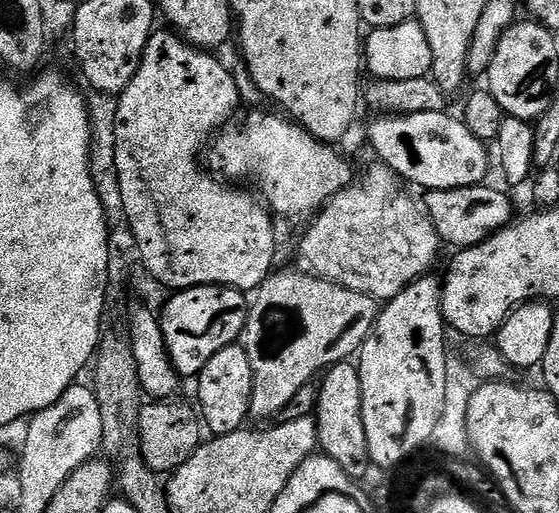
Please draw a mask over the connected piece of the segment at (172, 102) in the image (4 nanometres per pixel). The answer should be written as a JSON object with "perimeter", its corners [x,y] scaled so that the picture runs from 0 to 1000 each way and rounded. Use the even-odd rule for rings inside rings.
{"perimeter":[[[297,60],[299,64],[272,62],[267,84],[256,101],[256,113],[249,125],[245,146],[231,154],[231,170],[211,183],[209,195],[209,240],[206,261],[209,263],[209,341],[216,349],[216,380],[224,396],[224,415],[229,419],[229,435],[252,489],[252,505],[259,520],[288,552],[301,558],[306,567],[324,563],[343,563],[354,556],[410,556],[417,563],[436,567],[462,565],[463,558],[485,538],[492,509],[492,439],[487,417],[476,398],[462,382],[447,384],[433,376],[433,366],[408,365],[394,357],[376,335],[356,324],[356,296],[365,296],[367,285],[379,273],[381,261],[397,251],[422,226],[420,211],[428,205],[428,166],[420,150],[390,119],[386,105],[377,99],[351,96],[349,90],[335,86],[318,64]]]}

